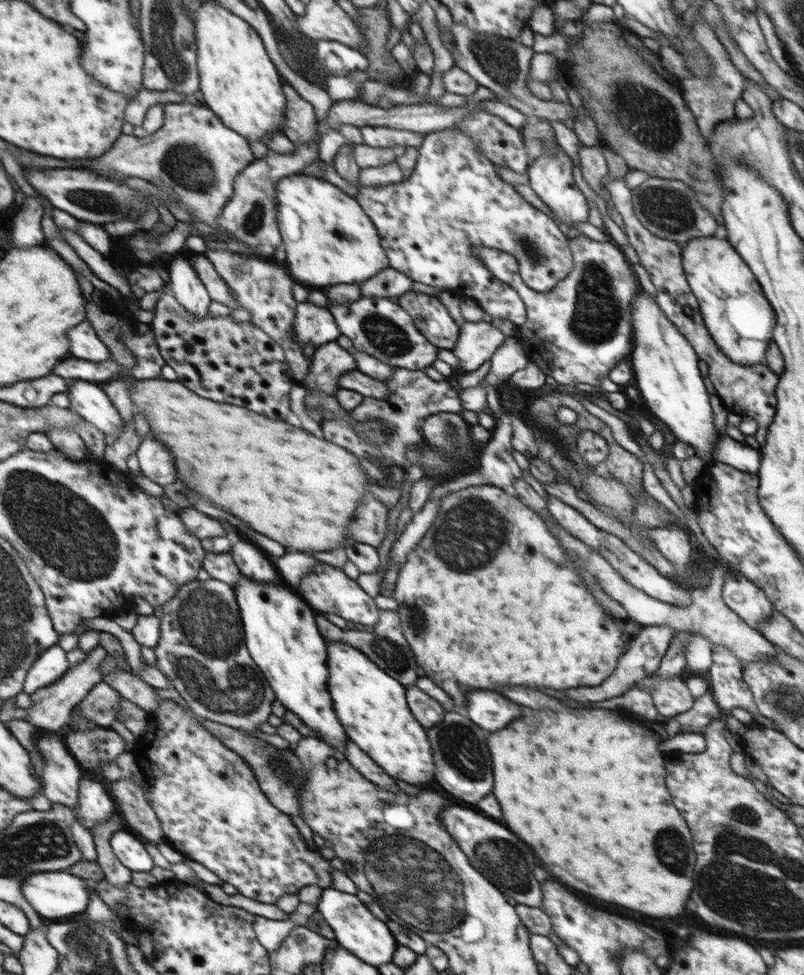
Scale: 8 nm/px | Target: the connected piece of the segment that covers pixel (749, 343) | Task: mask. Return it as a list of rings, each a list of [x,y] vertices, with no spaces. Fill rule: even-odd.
[[[714,236],[690,240],[681,253],[688,284],[699,302],[706,328],[721,352],[736,364],[765,363],[777,316],[748,264],[727,239]]]

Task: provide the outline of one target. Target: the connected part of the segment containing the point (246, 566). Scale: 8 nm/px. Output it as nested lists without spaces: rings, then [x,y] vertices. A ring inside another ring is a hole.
[[[238,542],[231,547],[230,554],[234,557],[242,576],[256,583],[272,583],[276,574],[275,564],[272,564],[254,544]]]

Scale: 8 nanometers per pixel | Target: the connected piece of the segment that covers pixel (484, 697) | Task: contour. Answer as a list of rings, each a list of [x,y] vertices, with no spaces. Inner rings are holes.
[[[476,690],[468,694],[468,716],[484,730],[496,732],[500,728],[506,728],[520,714],[522,706],[516,706],[516,702],[504,698],[498,692]]]

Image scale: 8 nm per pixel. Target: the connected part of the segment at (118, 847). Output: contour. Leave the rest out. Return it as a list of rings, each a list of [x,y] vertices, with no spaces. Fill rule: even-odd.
[[[118,831],[110,837],[110,844],[118,860],[133,872],[149,872],[154,868],[150,854],[146,852],[144,844],[134,838],[132,833]]]

